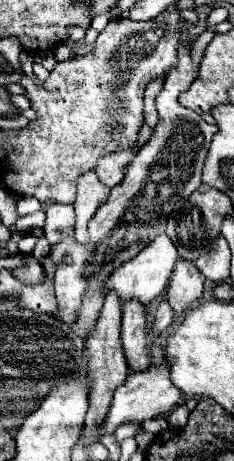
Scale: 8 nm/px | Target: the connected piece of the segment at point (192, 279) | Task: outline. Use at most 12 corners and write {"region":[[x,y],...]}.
{"region":[[178,259],[166,301],[176,317],[202,297],[204,275]]}

